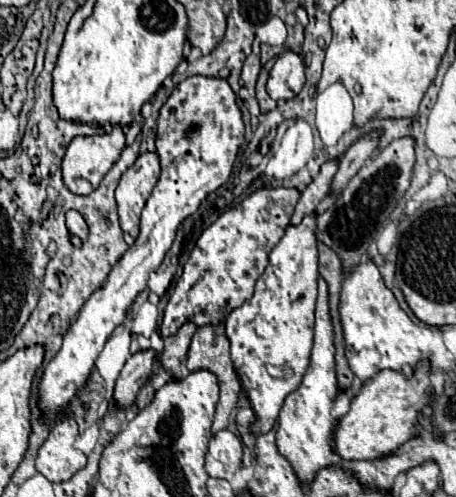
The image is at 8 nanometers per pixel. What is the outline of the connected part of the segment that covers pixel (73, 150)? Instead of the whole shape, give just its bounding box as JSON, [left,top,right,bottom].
[62,127,124,195]

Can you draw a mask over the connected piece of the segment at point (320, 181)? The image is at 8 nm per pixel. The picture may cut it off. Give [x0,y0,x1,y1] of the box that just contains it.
[290,159,338,225]

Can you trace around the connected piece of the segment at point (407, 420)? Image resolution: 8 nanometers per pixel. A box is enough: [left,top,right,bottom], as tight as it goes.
[334,363,428,461]

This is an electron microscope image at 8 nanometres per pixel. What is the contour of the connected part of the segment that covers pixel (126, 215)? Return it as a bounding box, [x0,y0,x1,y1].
[116,153,160,237]

